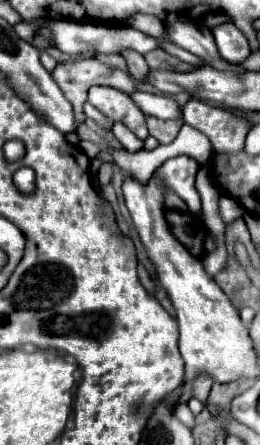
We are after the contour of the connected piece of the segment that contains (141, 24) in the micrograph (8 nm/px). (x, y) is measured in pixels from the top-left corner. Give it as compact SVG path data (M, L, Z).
M137 16L137 18L133 18L133 22L129 26L137 28L137 30L141 30L141 32L145 32L145 34L157 38L157 40L163 40L163 36L165 36L165 32L163 32L165 30L165 24L161 24L157 18Z

